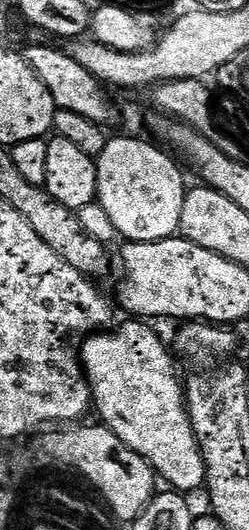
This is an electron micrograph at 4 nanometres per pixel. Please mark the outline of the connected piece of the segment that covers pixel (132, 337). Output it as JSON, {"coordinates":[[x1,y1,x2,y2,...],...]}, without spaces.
{"coordinates":[[128,319,121,329,93,333,83,338,78,349,80,363,92,388,92,403,95,412,100,412,99,420,108,426,130,451,142,455,146,463,156,470,161,482,169,481,176,491,189,491,205,484,207,473,204,453,194,435,190,409,184,406,184,385,176,374,176,361,164,341,151,329,151,324,140,319]]}

